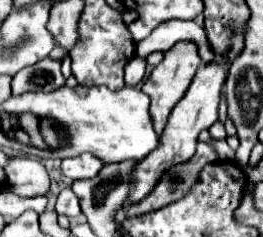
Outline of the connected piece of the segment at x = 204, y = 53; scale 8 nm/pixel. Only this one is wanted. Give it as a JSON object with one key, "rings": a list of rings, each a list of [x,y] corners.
{"rings":[[[167,20],[159,24],[145,40],[137,42],[135,56],[137,58],[147,58],[151,52],[167,52],[171,46],[175,46],[181,40],[191,40],[193,44],[199,46],[199,56],[207,64],[215,58],[211,44],[205,36],[203,26],[197,20]]]}

